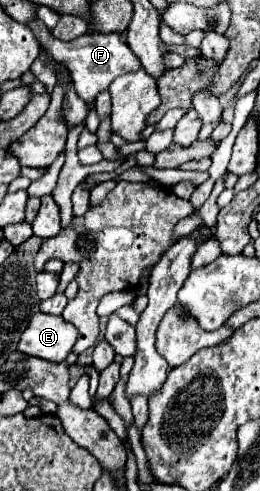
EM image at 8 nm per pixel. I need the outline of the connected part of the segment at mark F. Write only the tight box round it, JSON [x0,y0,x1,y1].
[28,20,142,102]

